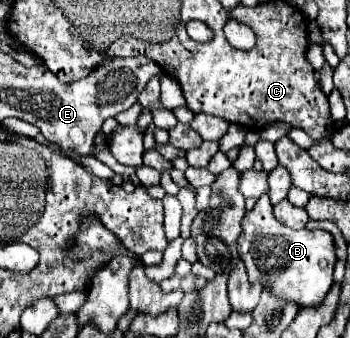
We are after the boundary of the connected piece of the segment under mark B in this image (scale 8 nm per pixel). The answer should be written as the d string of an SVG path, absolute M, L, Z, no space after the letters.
M262 196L256 206L244 214L242 234L238 238L238 254L246 264L252 284L262 284L264 290L270 288L274 296L282 296L282 300L294 300L294 304L300 308L316 308L316 304L322 304L334 284L334 236L326 230L292 230L282 226L272 216L272 204L268 196Z

